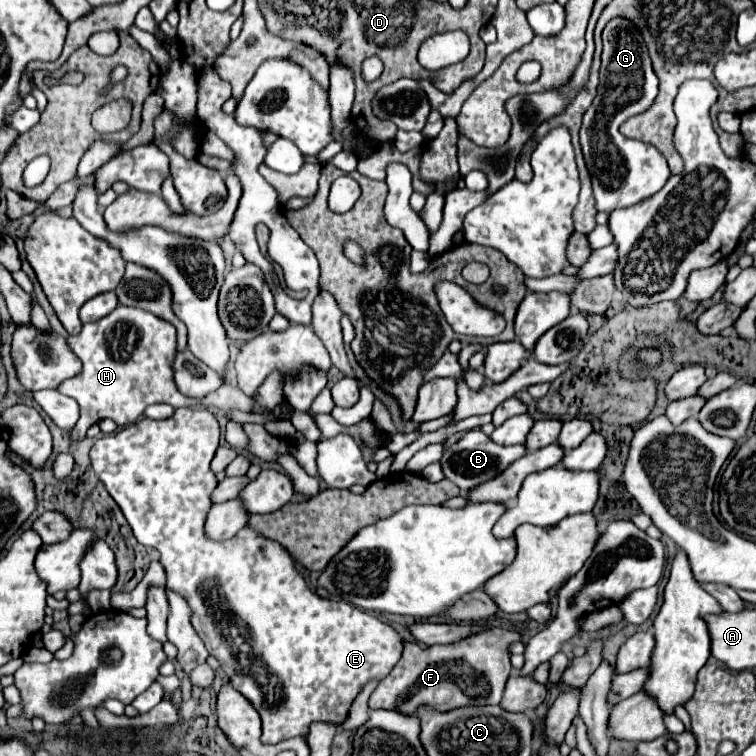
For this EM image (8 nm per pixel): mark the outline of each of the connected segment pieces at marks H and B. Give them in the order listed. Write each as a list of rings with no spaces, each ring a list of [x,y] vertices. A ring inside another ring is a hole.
[[[118,304],[116,310],[102,320],[84,324],[78,336],[68,336],[68,348],[82,362],[80,374],[64,380],[58,386],[58,392],[72,396],[80,404],[80,420],[72,428],[74,440],[82,440],[86,436],[86,430],[104,418],[114,420],[118,426],[132,424],[144,414],[146,406],[156,402],[166,402],[174,408],[236,408],[240,412],[256,410],[254,398],[248,398],[236,386],[220,386],[216,392],[200,400],[180,394],[172,380],[176,328],[170,322],[154,316],[152,312],[140,308]]]
[[[468,430],[456,444],[448,446],[444,456],[440,458],[440,464],[442,464],[442,470],[444,470],[444,476],[454,482],[462,492],[478,486],[480,482],[486,482],[490,480],[492,476],[500,474],[502,470],[508,468],[508,464],[512,464],[514,460],[518,460],[520,456],[526,454],[526,448],[522,444],[516,444],[516,446],[500,446],[500,444],[494,444],[482,430]]]

